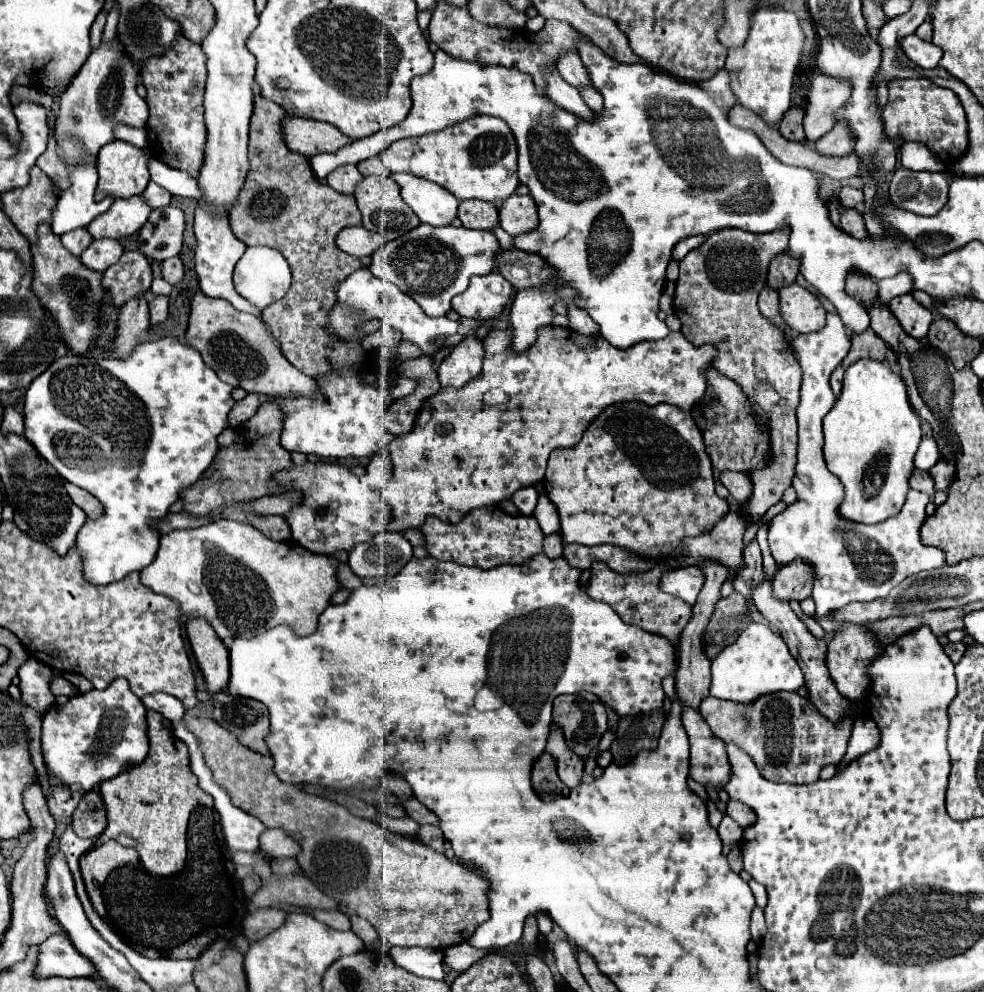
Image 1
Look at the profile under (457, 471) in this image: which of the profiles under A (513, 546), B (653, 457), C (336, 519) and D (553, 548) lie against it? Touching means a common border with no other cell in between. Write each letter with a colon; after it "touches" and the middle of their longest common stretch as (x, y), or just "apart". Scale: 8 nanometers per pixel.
A: touches (457, 521)
B: touches (602, 411)
C: touches (383, 487)
D: apart

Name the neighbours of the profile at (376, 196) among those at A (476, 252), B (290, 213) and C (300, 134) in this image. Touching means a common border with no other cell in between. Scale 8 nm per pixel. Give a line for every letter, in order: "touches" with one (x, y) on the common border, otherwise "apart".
A: touches (405, 233)
B: touches (358, 209)
C: apart

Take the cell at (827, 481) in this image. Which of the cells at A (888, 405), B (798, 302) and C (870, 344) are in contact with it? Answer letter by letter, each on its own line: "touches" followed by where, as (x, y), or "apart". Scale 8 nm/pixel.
A: touches (843, 485)
B: touches (819, 329)
C: touches (847, 351)

